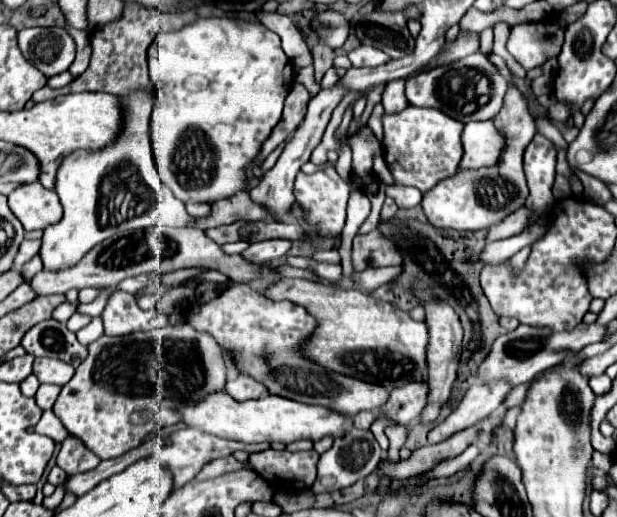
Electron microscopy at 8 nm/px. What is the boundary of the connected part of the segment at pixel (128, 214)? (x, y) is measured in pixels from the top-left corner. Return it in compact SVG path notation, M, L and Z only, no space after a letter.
M134 89L128 95L120 97L122 111L124 111L124 123L120 137L98 151L76 151L68 155L56 175L56 187L54 191L60 197L60 203L64 207L64 217L58 225L50 225L44 231L40 255L44 261L44 269L58 271L70 265L76 265L92 247L102 243L104 239L126 231L126 229L144 229L144 227L190 227L194 219L186 213L184 203L174 197L174 193L160 181L152 157L152 145L150 145L150 113L152 113L152 99L154 95L146 89Z

